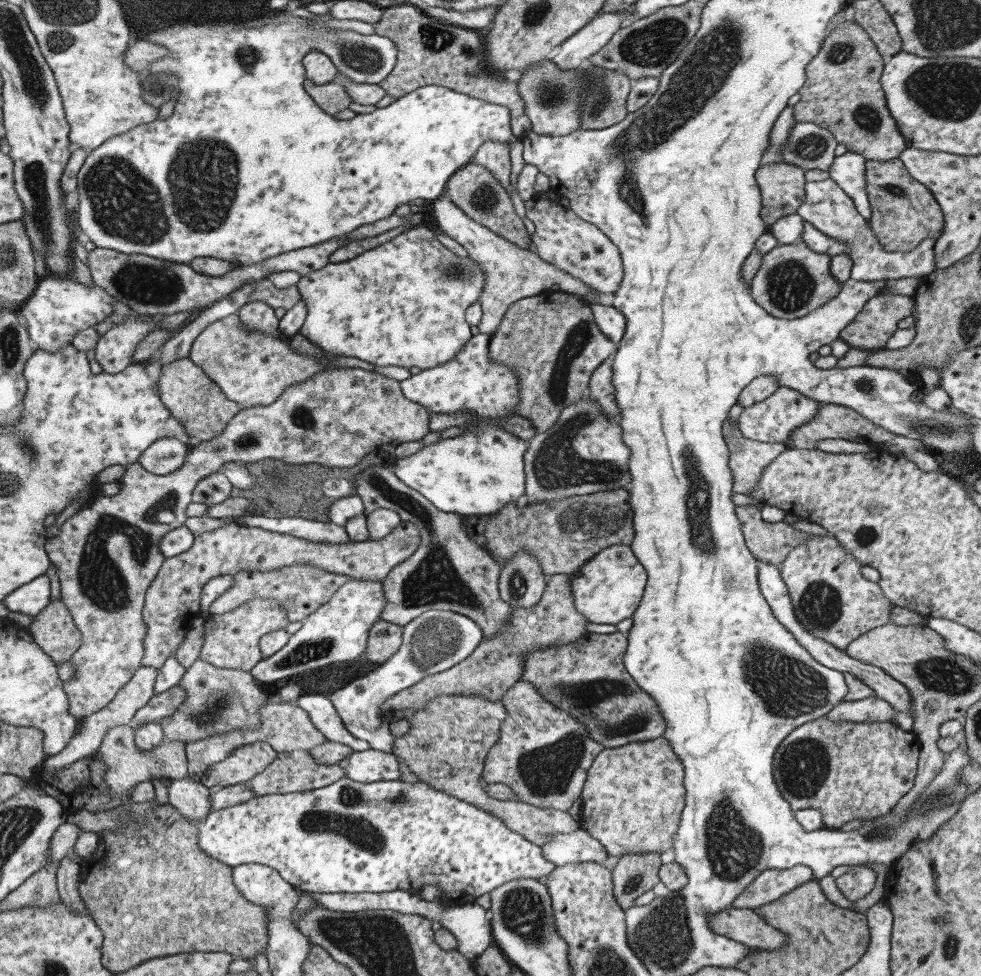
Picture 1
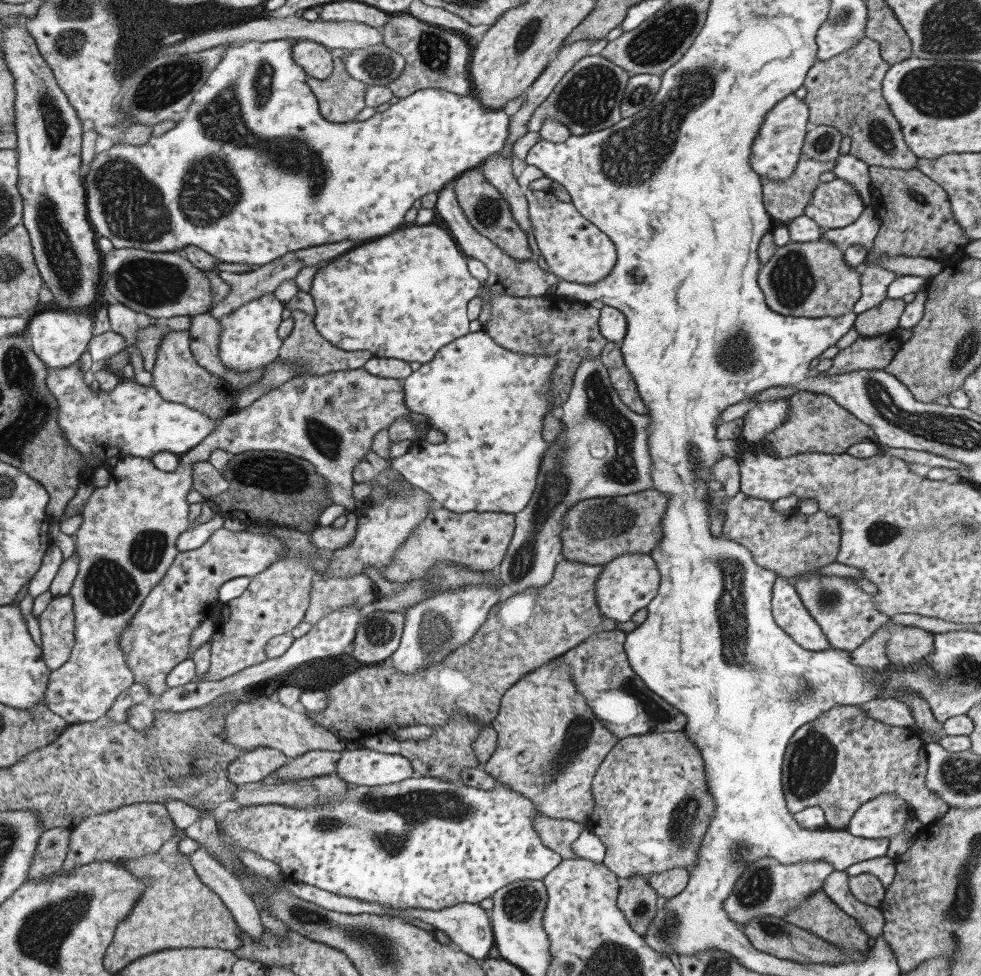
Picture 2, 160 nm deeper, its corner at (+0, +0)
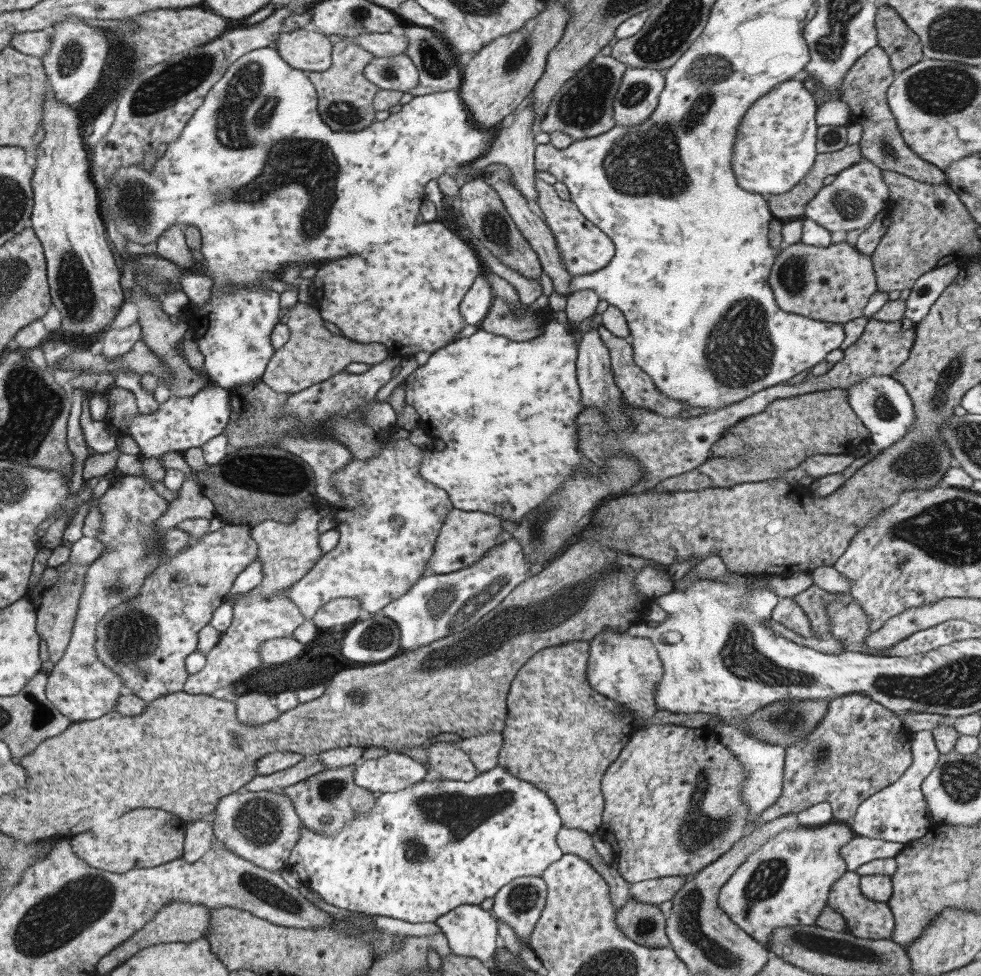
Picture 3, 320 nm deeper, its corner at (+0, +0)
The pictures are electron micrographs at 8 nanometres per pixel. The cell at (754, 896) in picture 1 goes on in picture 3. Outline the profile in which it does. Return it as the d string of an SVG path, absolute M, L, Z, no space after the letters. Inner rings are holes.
M847 822L825 823L818 827L796 825L783 829L747 855L746 859L720 886L717 895L718 907L733 924L746 932L761 947L767 945L771 929L797 925L814 926L815 918L819 917L819 913L826 905L831 884L846 871L846 864L839 854L839 849L854 836Z

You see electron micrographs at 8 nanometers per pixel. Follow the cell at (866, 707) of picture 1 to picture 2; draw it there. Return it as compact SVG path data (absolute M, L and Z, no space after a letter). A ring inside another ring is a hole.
M893 696L876 698L863 704L857 704L857 706L865 712L865 715L883 724L903 728L914 726L914 718L909 712L907 704L893 698Z

